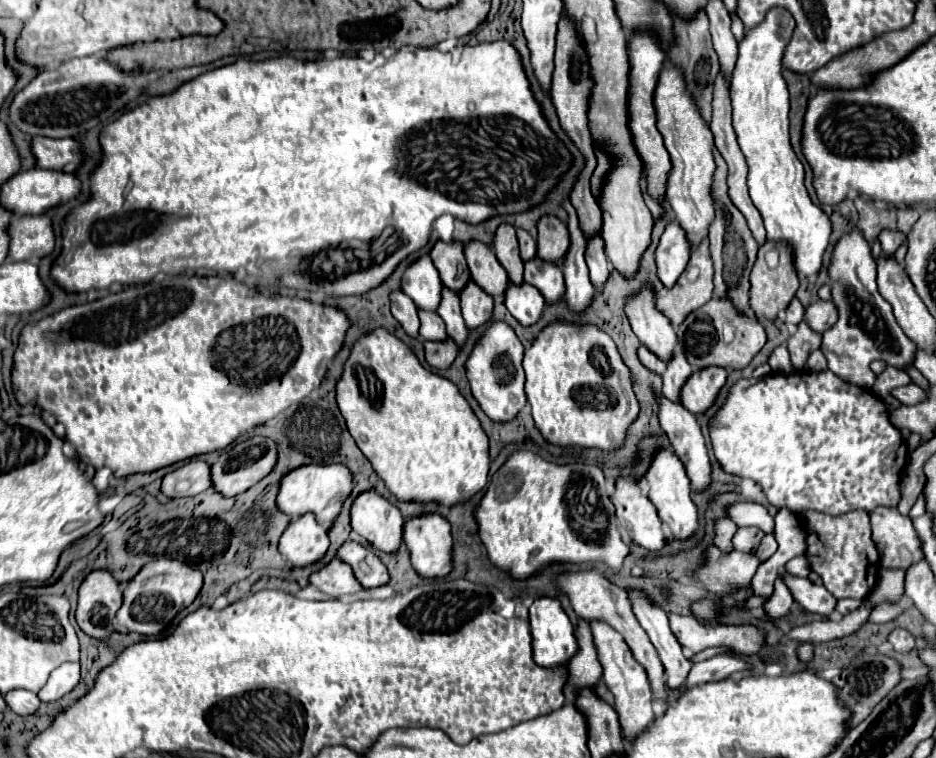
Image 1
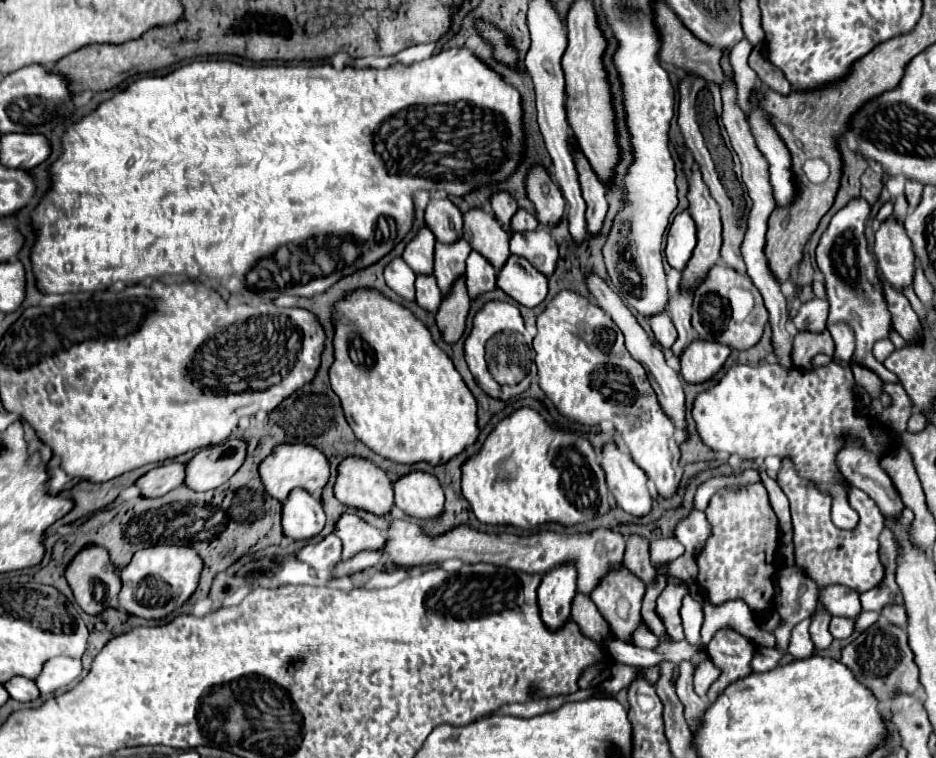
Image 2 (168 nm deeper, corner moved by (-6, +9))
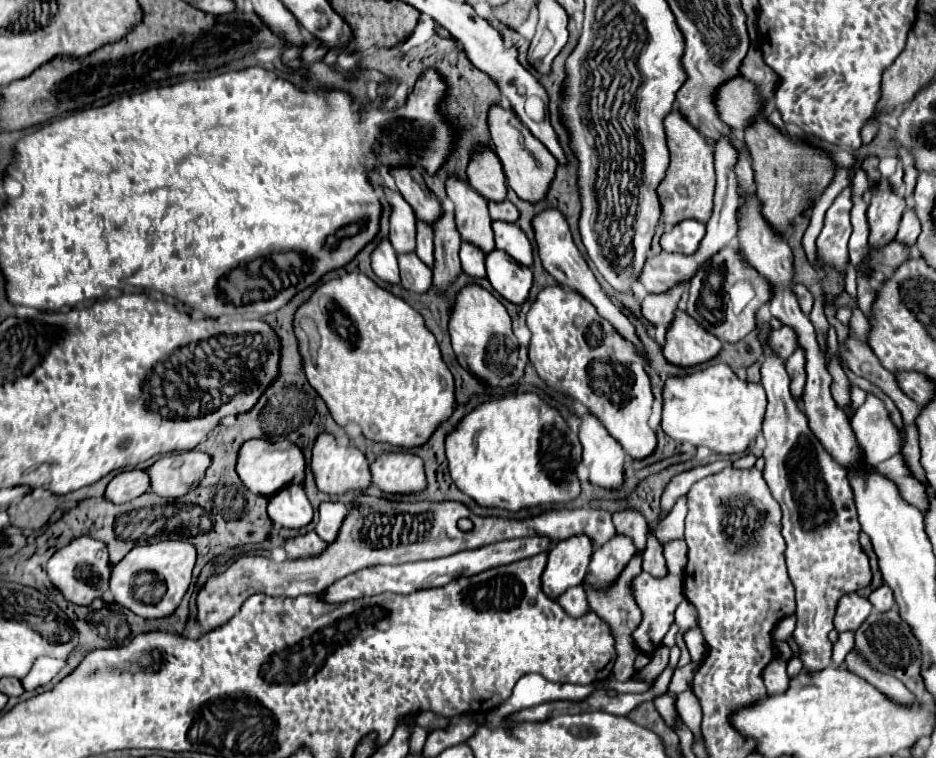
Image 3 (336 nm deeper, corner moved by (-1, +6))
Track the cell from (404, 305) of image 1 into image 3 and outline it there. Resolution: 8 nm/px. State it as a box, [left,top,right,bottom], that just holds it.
[370,238,400,284]

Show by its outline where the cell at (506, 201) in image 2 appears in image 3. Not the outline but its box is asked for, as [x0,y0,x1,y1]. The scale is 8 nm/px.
[466,146,506,202]

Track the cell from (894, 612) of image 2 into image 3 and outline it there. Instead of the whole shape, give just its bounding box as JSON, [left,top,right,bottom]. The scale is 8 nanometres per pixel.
[868,582,894,612]

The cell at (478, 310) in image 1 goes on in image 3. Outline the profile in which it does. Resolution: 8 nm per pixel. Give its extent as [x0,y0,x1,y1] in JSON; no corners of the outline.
[460,242,486,278]

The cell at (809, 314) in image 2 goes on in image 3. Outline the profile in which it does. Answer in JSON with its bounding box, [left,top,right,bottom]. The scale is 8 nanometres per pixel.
[768,326,796,360]

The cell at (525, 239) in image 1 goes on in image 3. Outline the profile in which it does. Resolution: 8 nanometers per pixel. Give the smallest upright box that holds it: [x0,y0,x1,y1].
[488,200,518,222]

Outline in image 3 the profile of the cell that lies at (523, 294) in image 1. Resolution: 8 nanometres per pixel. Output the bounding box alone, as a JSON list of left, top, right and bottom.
[486,250,532,304]

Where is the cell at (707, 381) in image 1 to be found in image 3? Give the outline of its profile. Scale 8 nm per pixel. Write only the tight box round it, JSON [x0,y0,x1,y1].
[664,310,720,366]

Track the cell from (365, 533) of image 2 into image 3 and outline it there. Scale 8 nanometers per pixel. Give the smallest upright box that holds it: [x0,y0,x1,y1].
[316,502,348,542]

